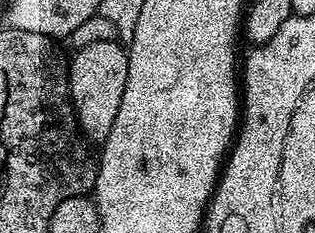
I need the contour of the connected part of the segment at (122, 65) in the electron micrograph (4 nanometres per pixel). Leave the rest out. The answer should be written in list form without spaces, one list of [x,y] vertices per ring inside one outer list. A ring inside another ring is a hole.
[[[103,40],[78,48],[74,54],[67,68],[73,115],[76,120],[79,118],[78,130],[92,144],[101,145],[109,137],[109,129],[113,129],[117,109],[121,109],[121,93],[125,93],[129,73],[127,47],[116,40]]]

